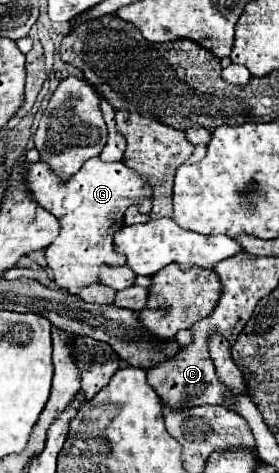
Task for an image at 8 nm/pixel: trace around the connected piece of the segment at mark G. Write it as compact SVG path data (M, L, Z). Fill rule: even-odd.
M92 157L88 159L82 169L72 175L70 181L60 183L58 177L52 175L52 171L42 163L26 163L26 167L20 171L24 185L28 189L28 193L34 197L34 201L44 207L46 211L50 211L58 221L60 221L60 235L54 239L52 245L46 247L46 265L52 269L54 273L54 283L60 289L66 289L68 293L78 293L82 287L96 283L98 281L98 267L102 263L108 265L126 265L126 257L118 255L114 251L114 233L124 225L124 211L132 205L132 203L140 203L140 211L142 213L150 213L150 187L132 171L128 169L122 161L116 163L104 163L100 157Z

